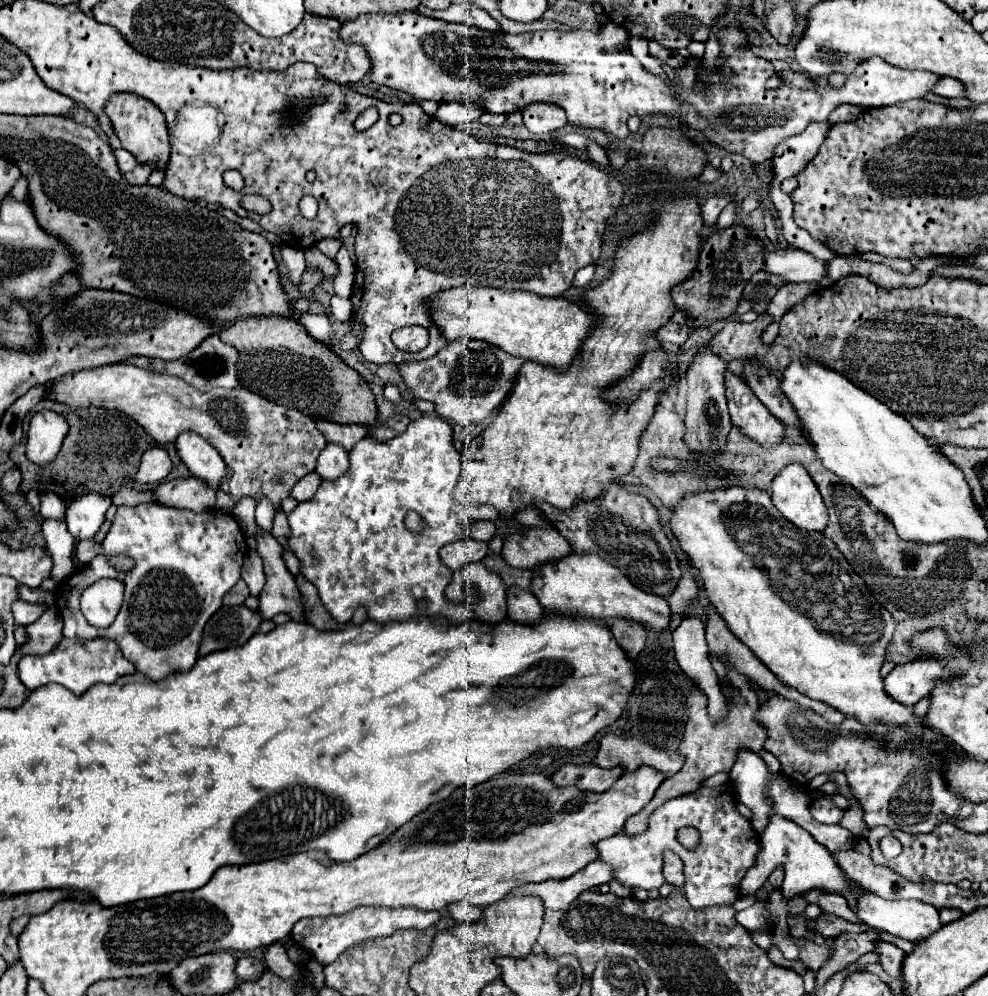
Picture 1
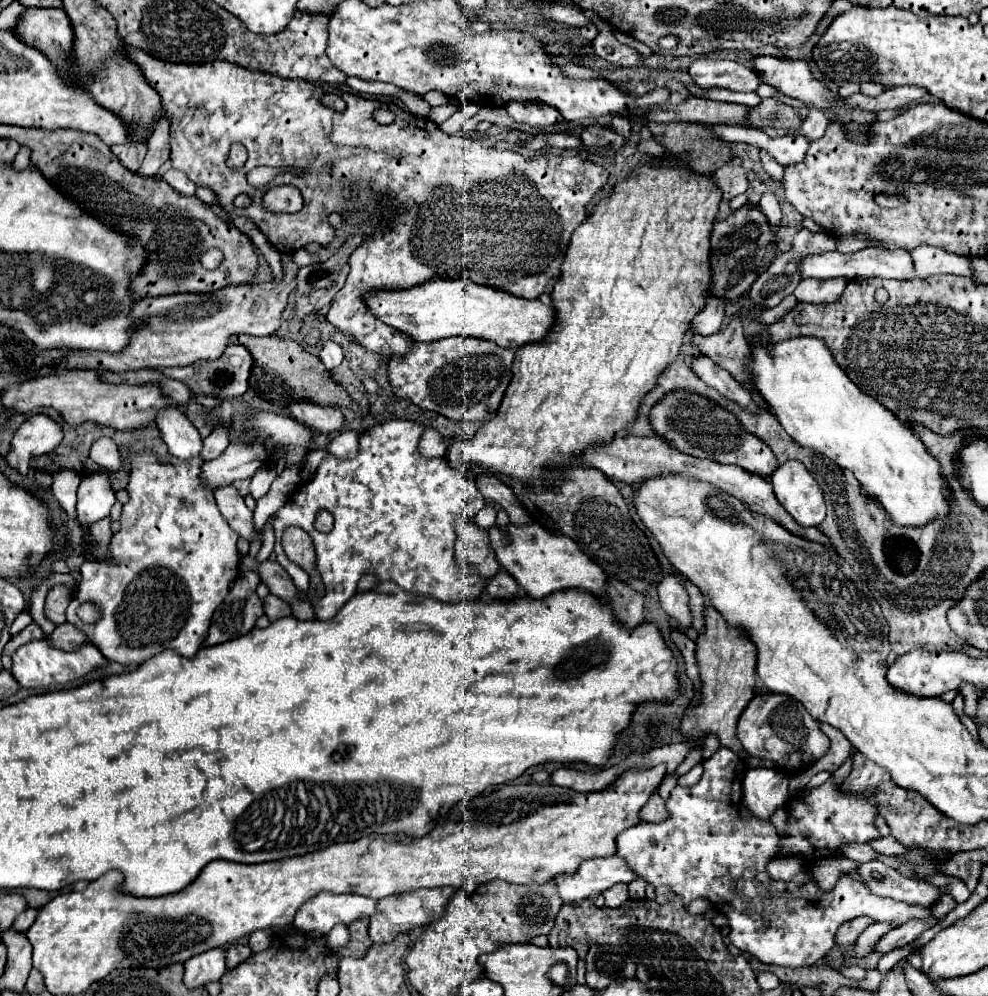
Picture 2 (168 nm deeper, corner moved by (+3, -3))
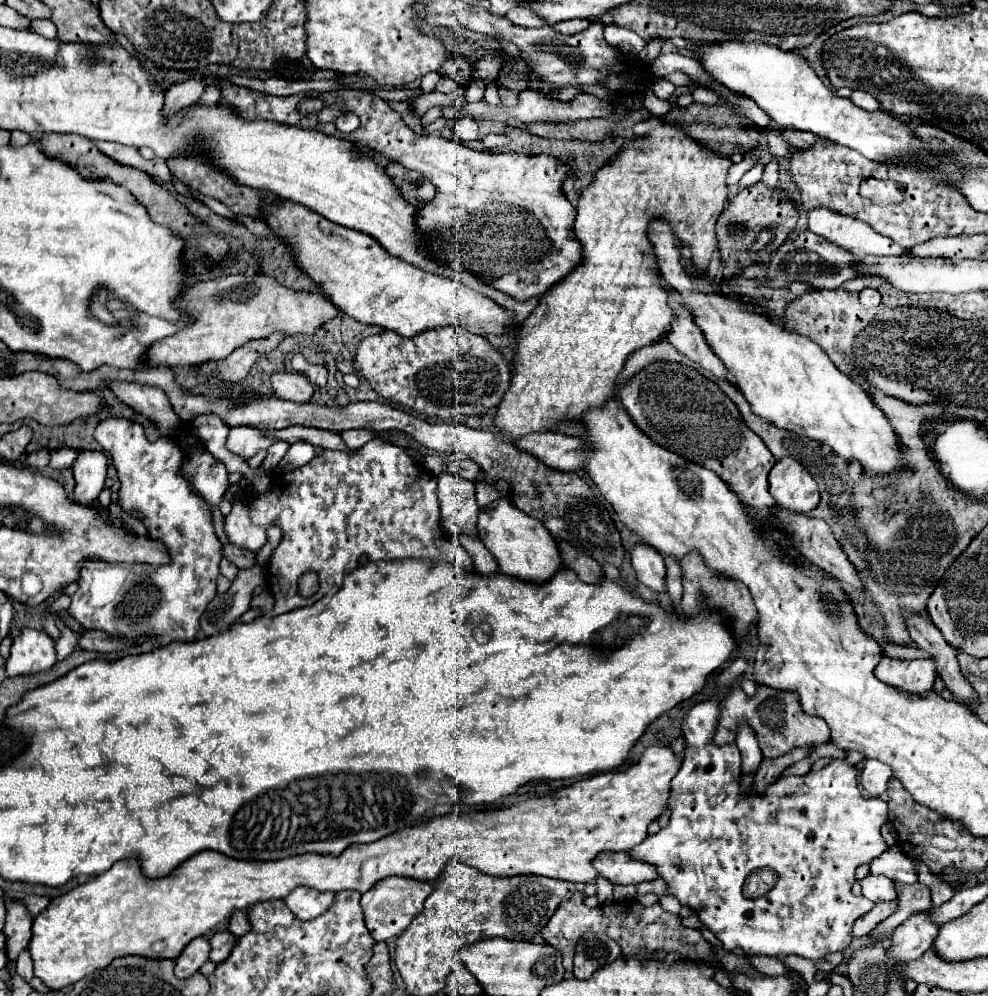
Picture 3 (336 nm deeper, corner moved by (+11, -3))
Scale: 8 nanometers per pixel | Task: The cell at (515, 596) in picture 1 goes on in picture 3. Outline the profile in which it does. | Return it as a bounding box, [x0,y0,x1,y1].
[453,535,497,575]

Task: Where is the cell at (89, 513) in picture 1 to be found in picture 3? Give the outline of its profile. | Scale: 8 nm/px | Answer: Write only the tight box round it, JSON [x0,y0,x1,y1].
[73,451,107,507]

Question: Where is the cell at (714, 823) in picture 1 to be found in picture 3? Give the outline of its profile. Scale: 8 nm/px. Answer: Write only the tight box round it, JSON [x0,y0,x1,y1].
[627,699,887,959]

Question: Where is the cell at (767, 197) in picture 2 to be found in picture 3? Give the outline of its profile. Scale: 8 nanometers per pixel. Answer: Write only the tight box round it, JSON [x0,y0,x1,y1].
[761,161,779,189]

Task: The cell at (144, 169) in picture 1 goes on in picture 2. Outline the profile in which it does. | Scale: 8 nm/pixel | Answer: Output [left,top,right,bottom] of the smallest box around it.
[139,117,171,177]

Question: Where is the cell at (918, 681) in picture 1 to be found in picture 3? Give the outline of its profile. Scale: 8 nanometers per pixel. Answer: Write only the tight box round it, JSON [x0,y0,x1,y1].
[875,657,937,693]

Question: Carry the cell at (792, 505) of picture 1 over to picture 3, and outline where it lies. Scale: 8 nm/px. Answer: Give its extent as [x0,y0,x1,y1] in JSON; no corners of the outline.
[769,457,819,515]

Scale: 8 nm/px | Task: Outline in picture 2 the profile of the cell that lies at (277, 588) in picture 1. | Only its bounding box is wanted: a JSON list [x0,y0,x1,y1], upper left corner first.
[213,485,255,539]

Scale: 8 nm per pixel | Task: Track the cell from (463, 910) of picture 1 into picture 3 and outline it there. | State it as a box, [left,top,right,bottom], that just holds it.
[361,879,431,941]

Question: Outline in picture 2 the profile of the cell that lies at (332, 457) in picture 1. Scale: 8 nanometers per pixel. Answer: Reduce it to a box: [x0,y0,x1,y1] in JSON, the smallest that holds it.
[327,431,359,459]

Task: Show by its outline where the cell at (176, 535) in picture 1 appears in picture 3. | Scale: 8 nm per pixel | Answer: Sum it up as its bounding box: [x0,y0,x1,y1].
[67,419,221,649]

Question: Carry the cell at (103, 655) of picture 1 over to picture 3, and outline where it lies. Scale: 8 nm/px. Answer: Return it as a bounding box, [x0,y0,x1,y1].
[7,629,57,677]

